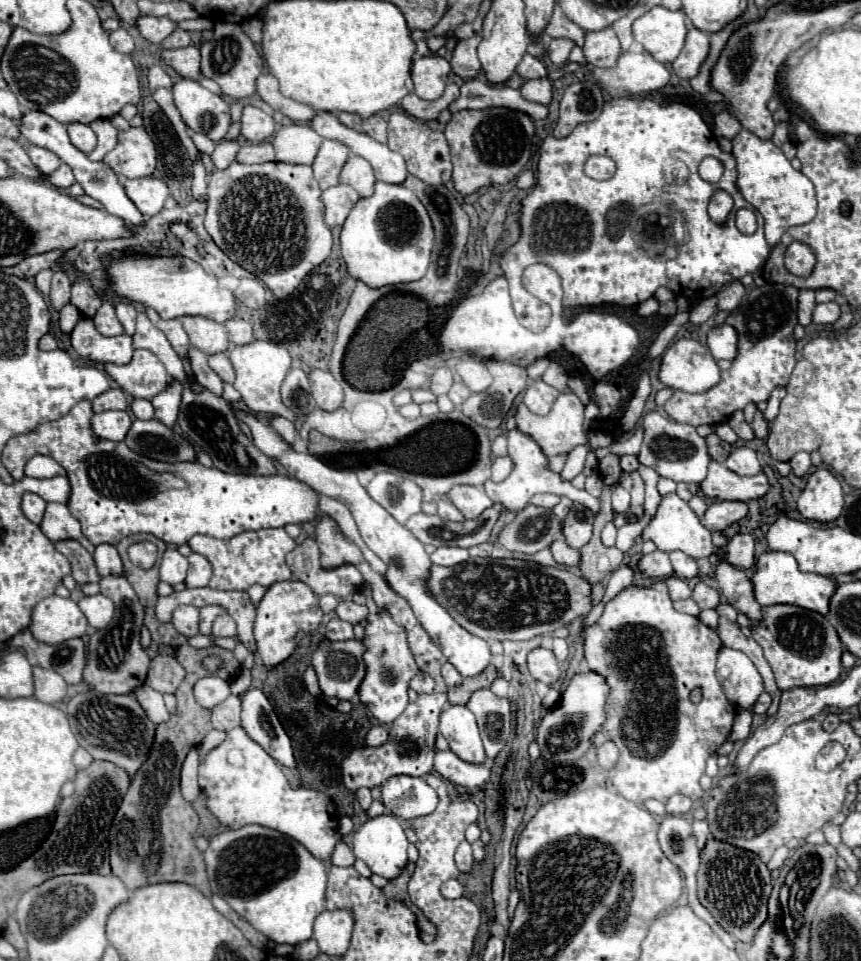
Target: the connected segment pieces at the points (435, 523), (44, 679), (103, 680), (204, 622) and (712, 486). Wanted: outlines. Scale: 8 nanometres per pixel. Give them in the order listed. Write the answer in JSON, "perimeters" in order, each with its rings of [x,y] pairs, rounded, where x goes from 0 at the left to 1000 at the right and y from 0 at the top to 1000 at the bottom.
{"perimeters":[[[[574,523],[567,528],[555,540],[539,542],[520,542],[509,536],[483,534],[476,538],[472,548],[481,555],[490,565],[502,565],[504,569],[551,569],[562,563],[569,563],[571,550],[581,540],[583,525]]],[[[39,694],[39,715],[42,715],[39,725],[44,729],[67,732],[74,727],[79,713],[72,707],[72,702],[67,702],[65,698],[58,698],[51,694]]],[[[118,600],[116,617],[132,625],[132,644],[125,652],[107,659],[100,677],[100,694],[98,694],[98,711],[109,719],[121,723],[149,723],[167,713],[174,684],[163,671],[163,655],[167,650],[167,632],[160,625],[153,609],[144,600]]],[[[242,630],[232,634],[232,659],[235,661],[244,661],[246,657],[246,646],[251,644],[251,640],[256,640],[260,634],[256,630]]],[[[827,480],[820,498],[813,503],[818,517],[836,521],[871,521],[892,513],[894,503],[887,492],[862,496],[848,490],[843,484]]]]}

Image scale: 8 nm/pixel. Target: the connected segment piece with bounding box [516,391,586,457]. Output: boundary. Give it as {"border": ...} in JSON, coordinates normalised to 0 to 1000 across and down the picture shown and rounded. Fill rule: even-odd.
{"border":[[[664,407],[650,409],[634,434],[623,434],[620,438],[609,440],[602,438],[599,442],[604,448],[616,453],[636,476],[660,471],[669,463],[681,461],[678,421]]]}

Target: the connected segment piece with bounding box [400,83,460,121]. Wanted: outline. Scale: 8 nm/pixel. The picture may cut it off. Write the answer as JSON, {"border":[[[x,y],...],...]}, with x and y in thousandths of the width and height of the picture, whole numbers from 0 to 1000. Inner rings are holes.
{"border":[[[520,88],[518,93],[516,93],[516,99],[511,101],[511,103],[504,103],[504,105],[492,105],[492,103],[488,103],[485,99],[481,99],[481,97],[476,97],[476,99],[472,99],[469,103],[467,103],[467,113],[474,118],[474,120],[479,120],[479,122],[483,122],[483,124],[490,124],[490,126],[502,126],[502,124],[506,124],[509,122],[509,118],[513,116],[513,113],[518,113],[530,101],[534,99],[534,95],[532,95],[532,88]]]}

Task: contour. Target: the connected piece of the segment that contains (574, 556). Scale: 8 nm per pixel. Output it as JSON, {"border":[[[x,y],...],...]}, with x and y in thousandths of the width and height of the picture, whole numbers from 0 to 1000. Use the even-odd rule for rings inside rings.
{"border":[[[646,561],[641,567],[639,567],[639,573],[646,582],[648,588],[671,588],[674,586],[674,573],[671,571],[664,571],[655,561]]]}

